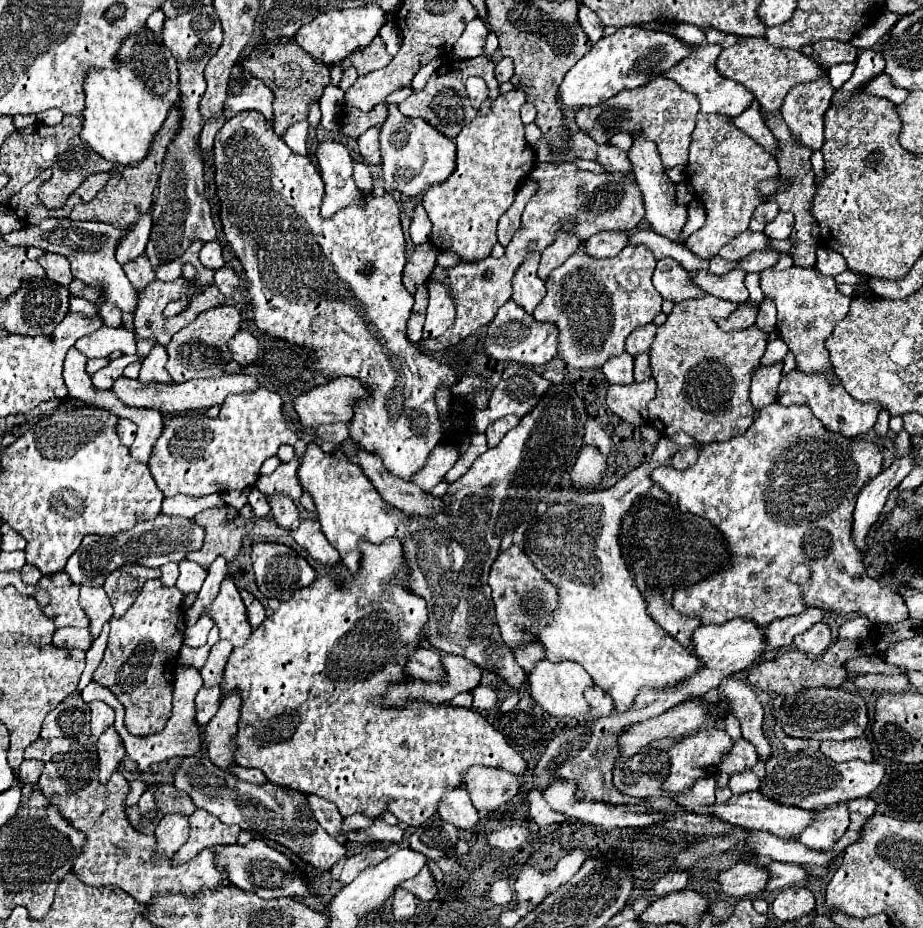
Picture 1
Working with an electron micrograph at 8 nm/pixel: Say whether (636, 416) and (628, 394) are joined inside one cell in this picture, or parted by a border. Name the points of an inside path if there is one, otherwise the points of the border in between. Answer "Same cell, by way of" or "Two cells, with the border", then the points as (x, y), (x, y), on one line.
Same cell, by way of (628, 410)

